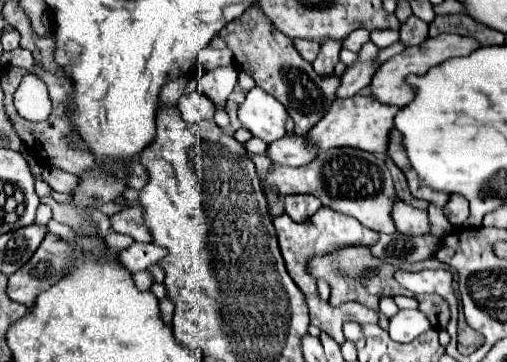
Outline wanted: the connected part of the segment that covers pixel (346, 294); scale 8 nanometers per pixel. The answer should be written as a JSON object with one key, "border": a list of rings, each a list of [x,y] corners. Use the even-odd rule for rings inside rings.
{"border":[[[347,246],[343,250],[333,252],[333,254],[313,258],[309,262],[309,272],[317,280],[325,278],[329,282],[329,286],[331,286],[329,304],[331,306],[339,306],[343,302],[355,300],[355,302],[361,302],[361,304],[365,304],[365,306],[379,312],[379,298],[381,296],[397,296],[397,294],[409,296],[409,290],[399,286],[399,282],[395,282],[395,278],[393,278],[397,268],[391,266],[391,264],[381,262],[379,258],[375,258],[371,254],[369,246]]]}

